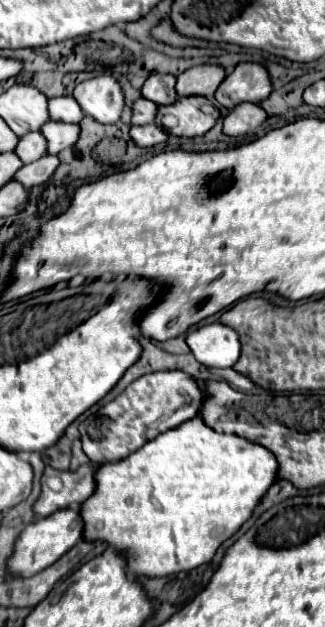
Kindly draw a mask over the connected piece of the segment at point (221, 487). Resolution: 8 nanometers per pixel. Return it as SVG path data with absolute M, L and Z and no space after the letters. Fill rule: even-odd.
M193 417L157 435L137 453L115 463L105 463L97 471L97 491L81 505L85 539L107 541L127 551L129 567L137 575L165 577L195 569L211 561L217 549L251 519L255 507L277 483L277 473L279 463L269 449L235 433L217 433L201 417Z

